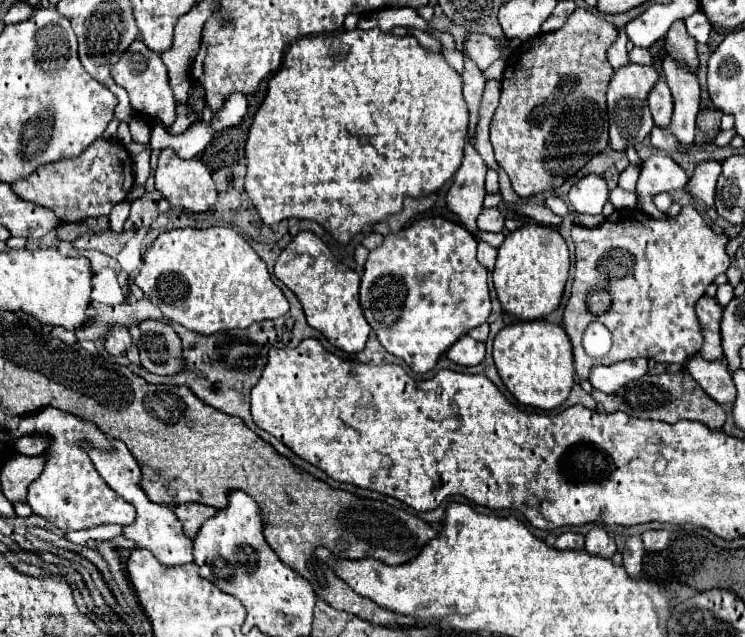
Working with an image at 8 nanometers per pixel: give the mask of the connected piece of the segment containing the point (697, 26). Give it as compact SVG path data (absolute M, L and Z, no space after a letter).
M697 9L693 15L689 15L687 21L685 21L685 25L687 25L689 35L695 37L697 43L707 43L707 39L709 39L709 31L711 31L711 25L709 25L709 21L707 21L707 17L703 15L701 9Z

